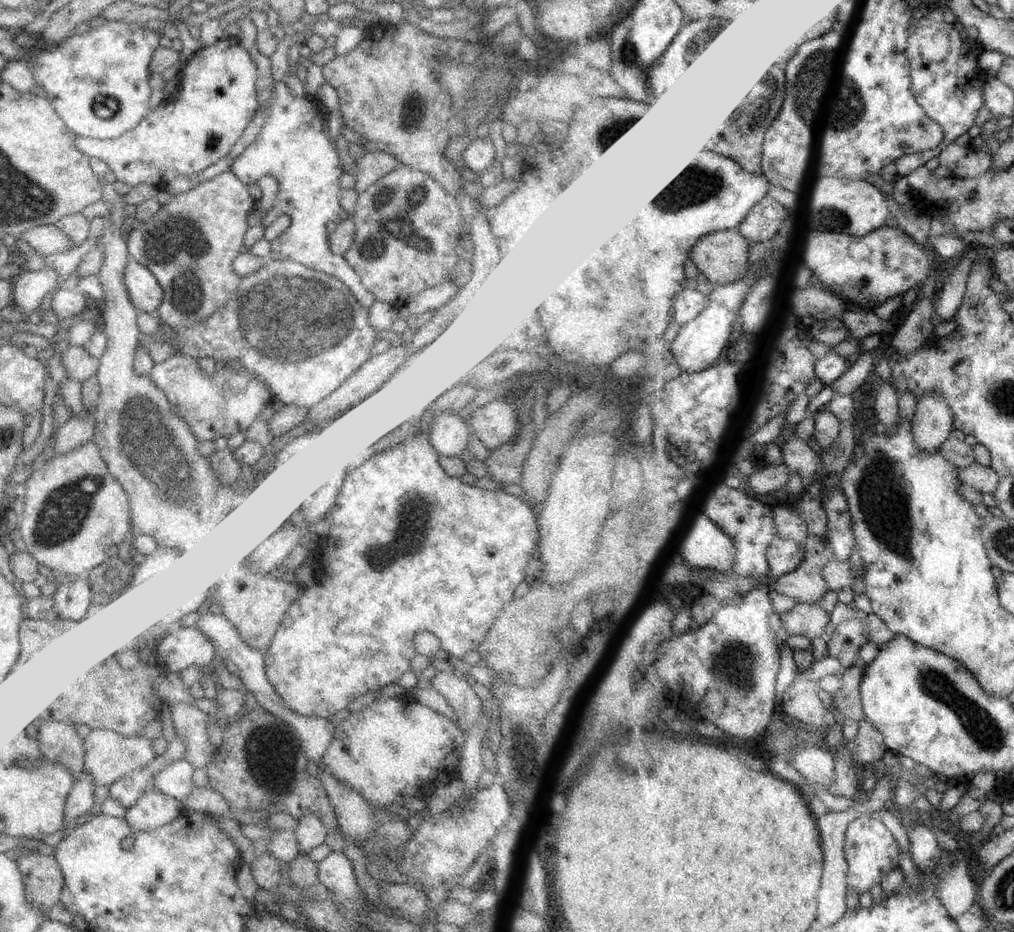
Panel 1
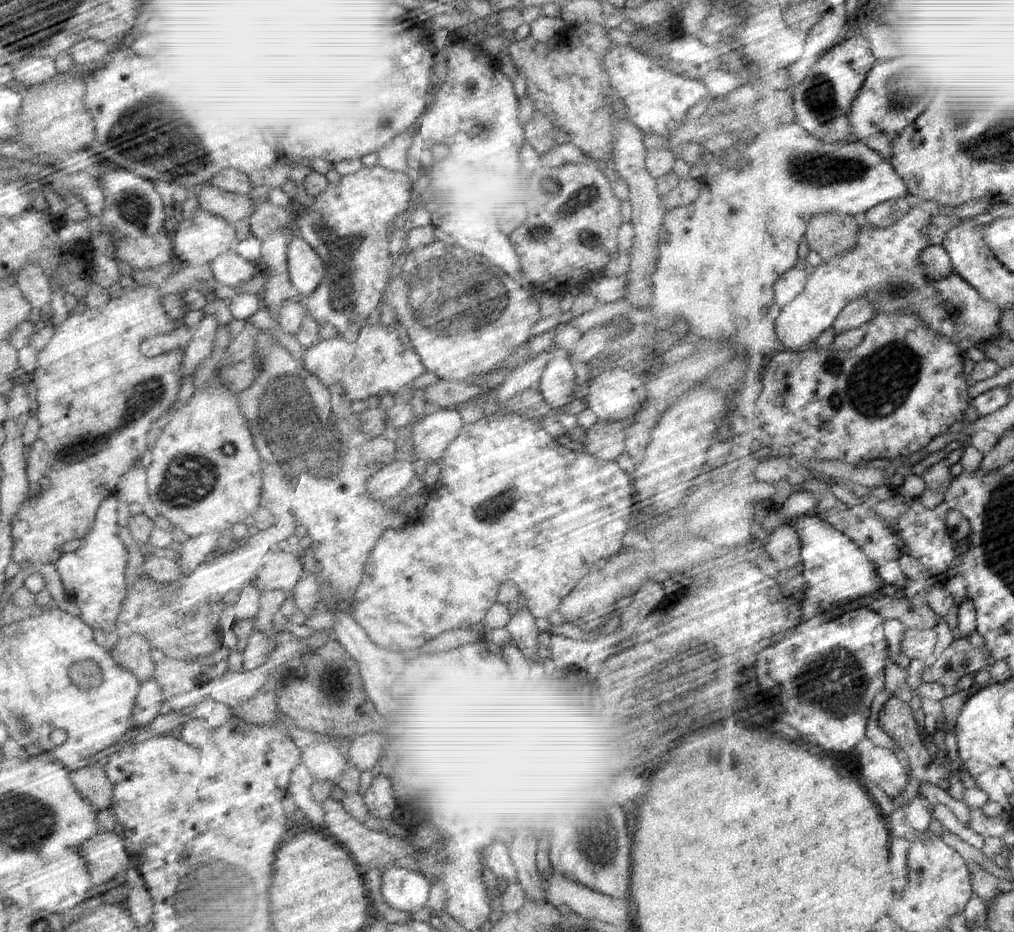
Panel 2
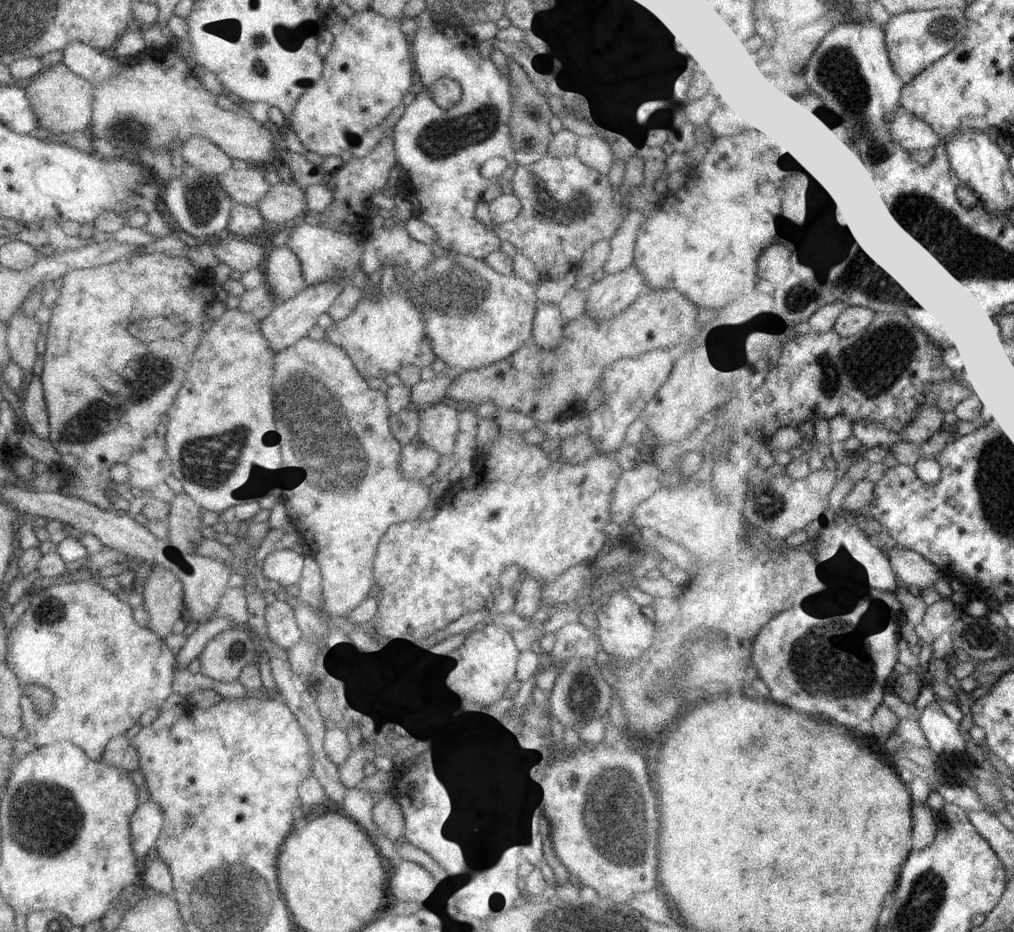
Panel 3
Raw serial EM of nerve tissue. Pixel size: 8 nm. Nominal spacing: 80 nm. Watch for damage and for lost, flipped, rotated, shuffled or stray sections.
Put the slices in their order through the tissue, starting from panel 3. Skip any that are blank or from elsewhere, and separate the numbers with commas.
3, 2, 1

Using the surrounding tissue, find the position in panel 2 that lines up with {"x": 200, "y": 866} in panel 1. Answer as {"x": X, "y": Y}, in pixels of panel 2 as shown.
{"x": 248, "y": 780}

